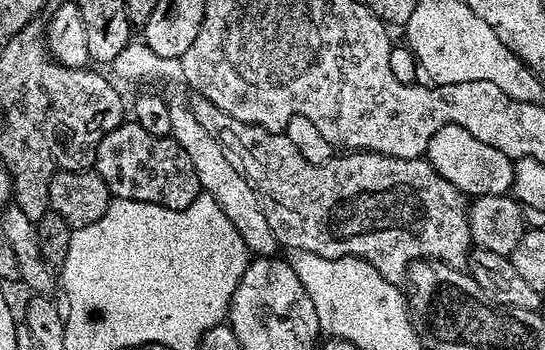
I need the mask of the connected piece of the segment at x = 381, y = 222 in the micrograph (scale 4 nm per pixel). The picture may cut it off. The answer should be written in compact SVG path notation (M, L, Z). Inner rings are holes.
M200 95L189 97L196 122L216 138L221 147L236 161L242 177L252 186L262 204L277 243L286 250L316 254L332 260L355 256L371 263L390 284L401 285L406 271L417 260L441 260L444 264L462 266L472 251L470 239L470 210L463 192L447 178L442 178L425 158L396 158L379 152L338 154L326 165L308 162L302 148L292 146L289 135L269 132L255 124L224 114L220 106L208 102Z

